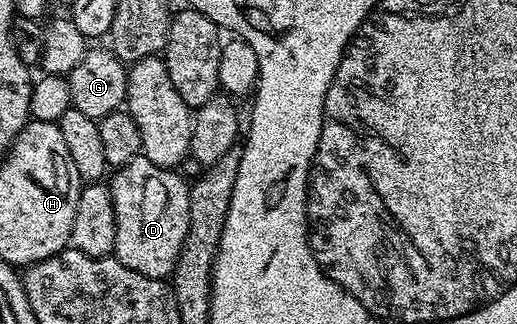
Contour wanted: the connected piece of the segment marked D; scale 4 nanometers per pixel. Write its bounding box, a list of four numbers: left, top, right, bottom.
[108,156,189,279]

